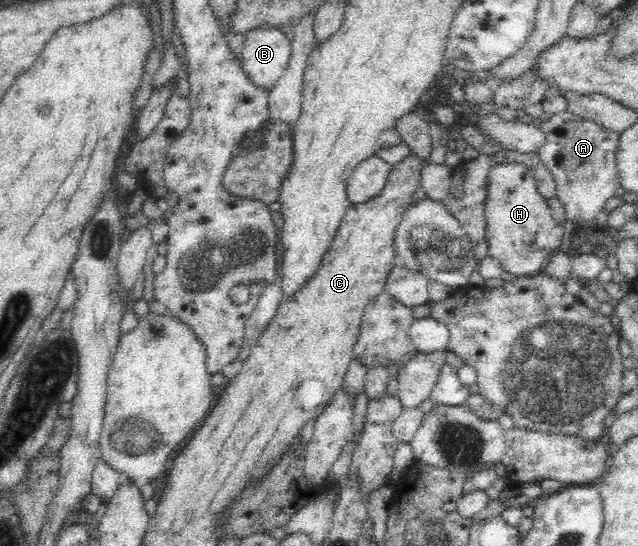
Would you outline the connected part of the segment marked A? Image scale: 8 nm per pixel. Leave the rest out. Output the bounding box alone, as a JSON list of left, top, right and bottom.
[538,112,620,227]

